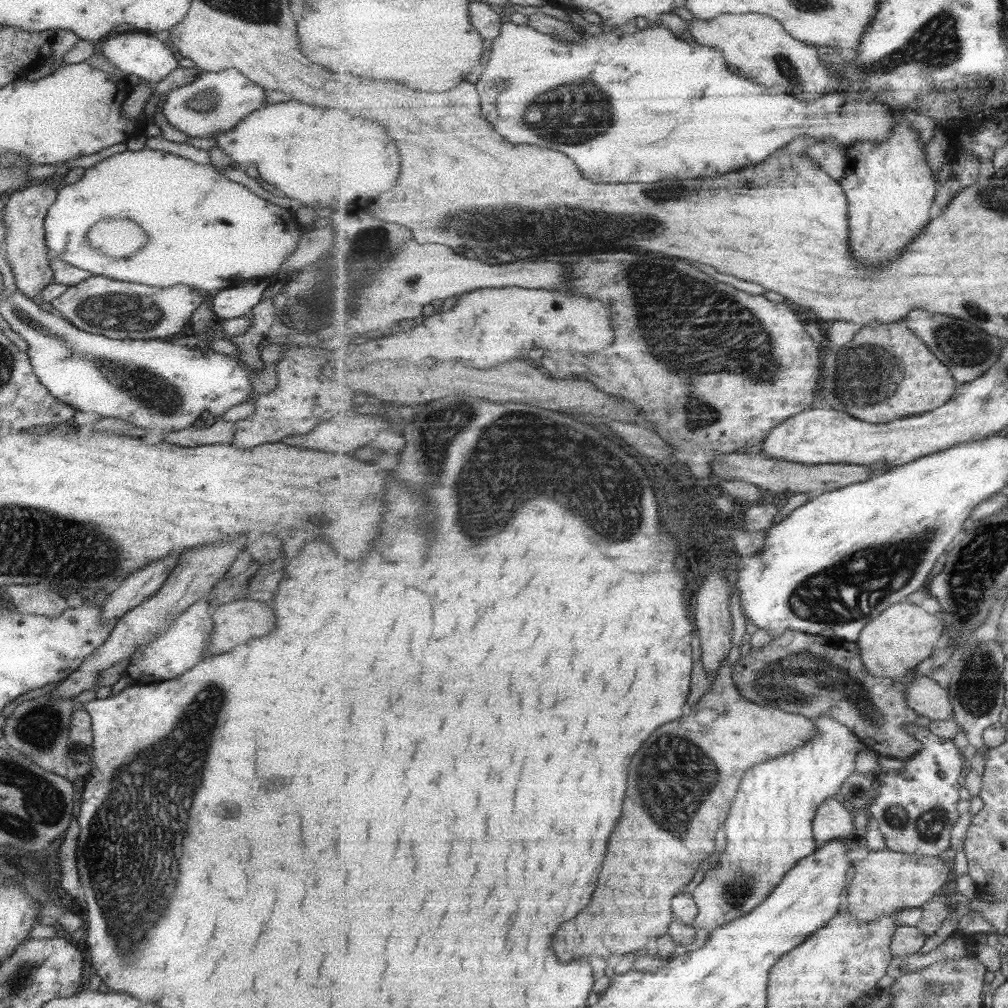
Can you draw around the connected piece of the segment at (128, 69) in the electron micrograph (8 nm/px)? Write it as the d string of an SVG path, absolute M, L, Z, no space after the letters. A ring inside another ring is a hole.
M137 30L125 32L121 36L115 36L115 38L109 38L103 44L103 56L115 68L118 68L124 74L136 76L141 82L146 81L149 84L156 84L165 79L169 73L178 67L177 60L171 52L172 49L159 42L155 36Z

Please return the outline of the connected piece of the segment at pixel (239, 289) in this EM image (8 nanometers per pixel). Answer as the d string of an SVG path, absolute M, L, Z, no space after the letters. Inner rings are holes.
M244 280L233 288L218 290L211 300L211 310L216 321L243 317L261 301L269 280Z

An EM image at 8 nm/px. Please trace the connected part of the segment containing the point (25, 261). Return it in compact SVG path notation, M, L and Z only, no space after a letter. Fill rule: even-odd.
M41 184L41 186L29 186L29 188L25 188L25 190L15 192L13 196L9 196L9 200L7 200L7 203L3 207L2 220L7 229L3 242L5 261L10 266L10 270L14 276L17 292L31 299L42 309L47 309L48 305L38 298L38 294L53 280L52 272L48 265L50 262L49 250L46 247L44 239L44 216L49 206L51 206L51 202L55 200L55 196L57 196L55 190L51 190L45 184ZM25 208L33 208L35 214L27 216Z

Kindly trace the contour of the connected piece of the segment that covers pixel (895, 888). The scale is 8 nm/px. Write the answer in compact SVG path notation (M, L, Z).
M889 848L870 851L865 859L855 860L856 873L846 890L845 903L850 913L862 922L872 922L884 914L897 914L904 908L925 906L933 896L944 891L951 878L945 856L905 854Z

